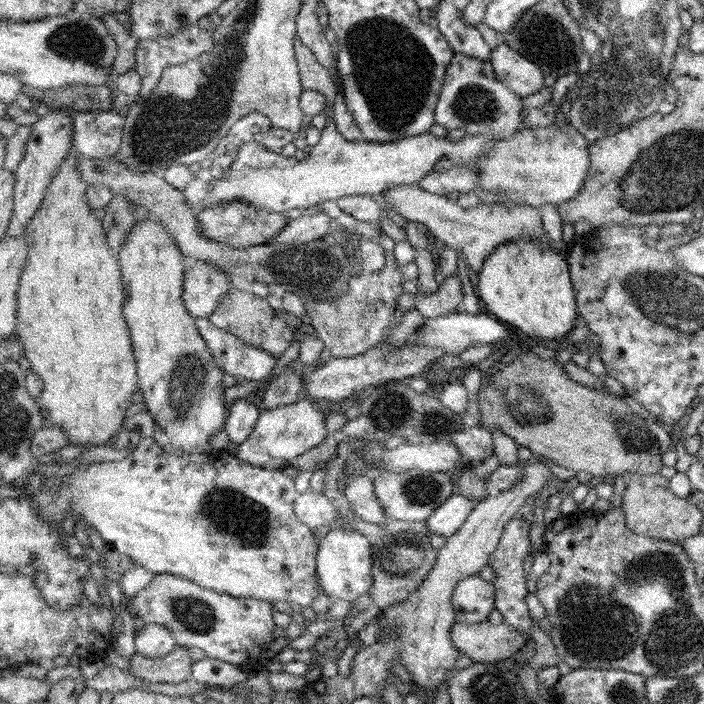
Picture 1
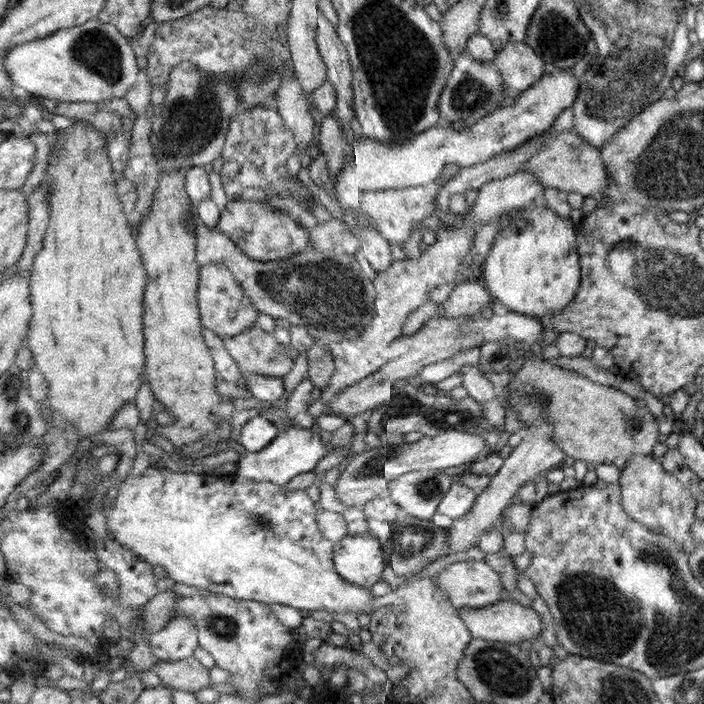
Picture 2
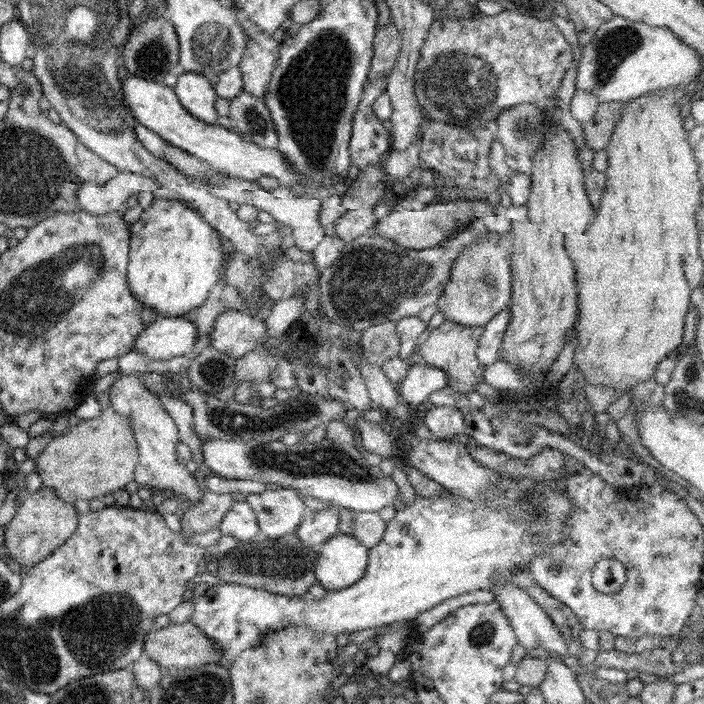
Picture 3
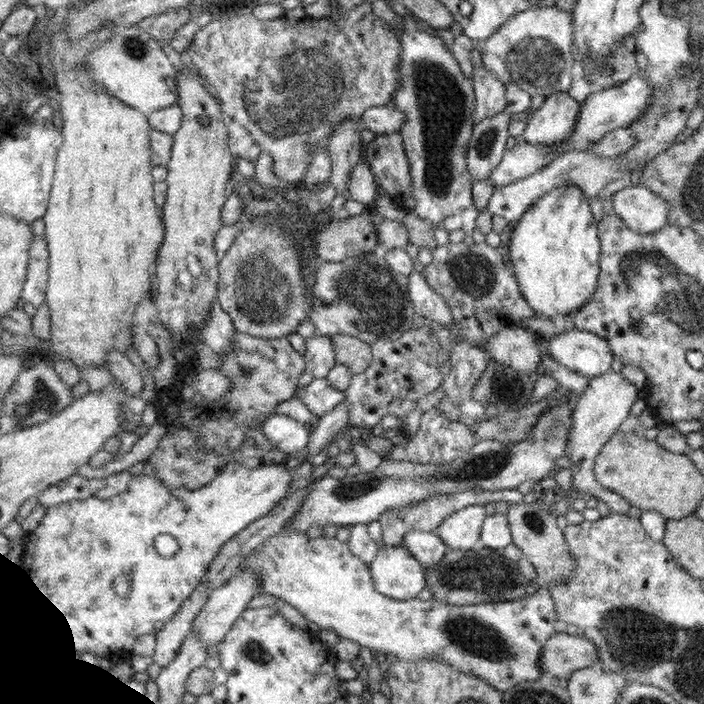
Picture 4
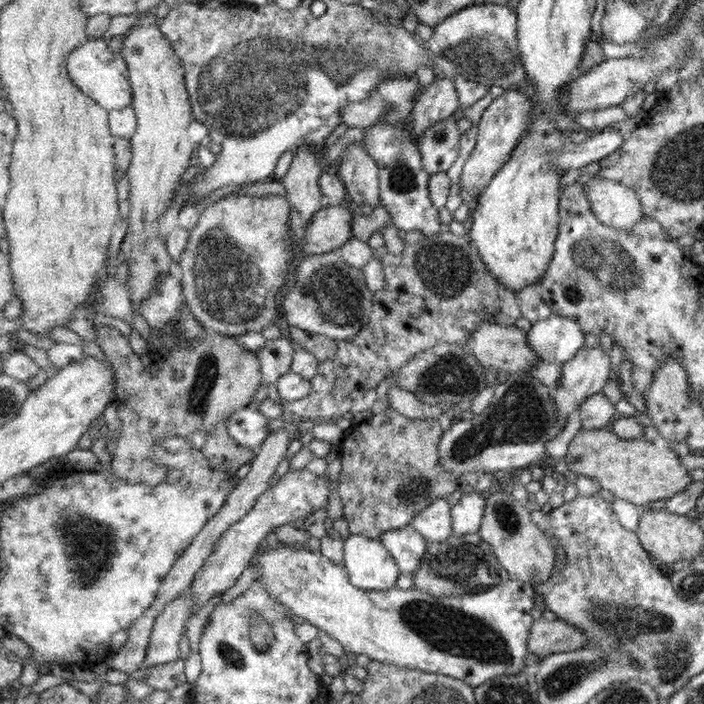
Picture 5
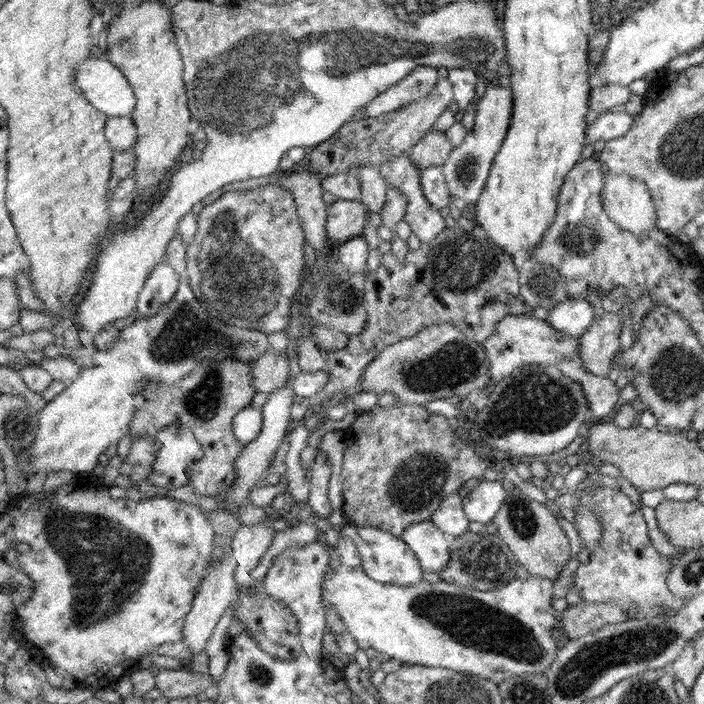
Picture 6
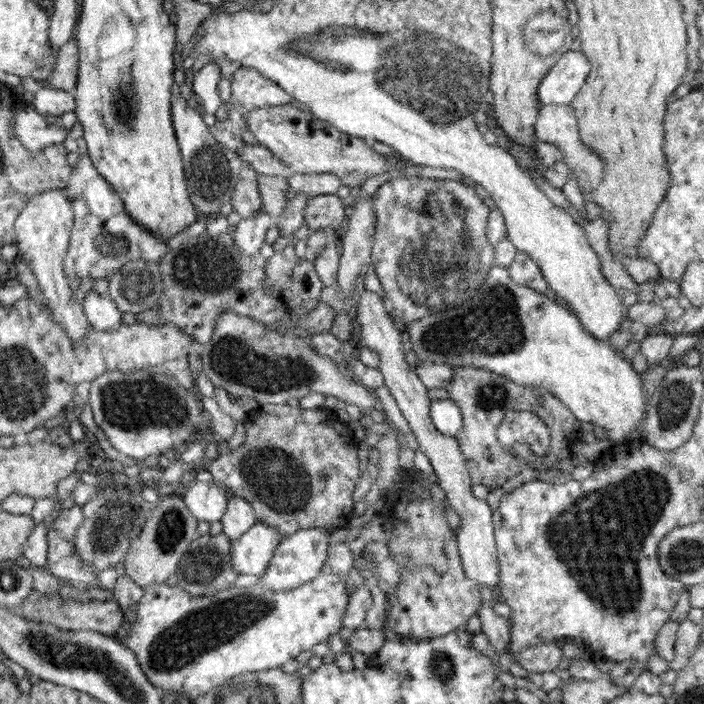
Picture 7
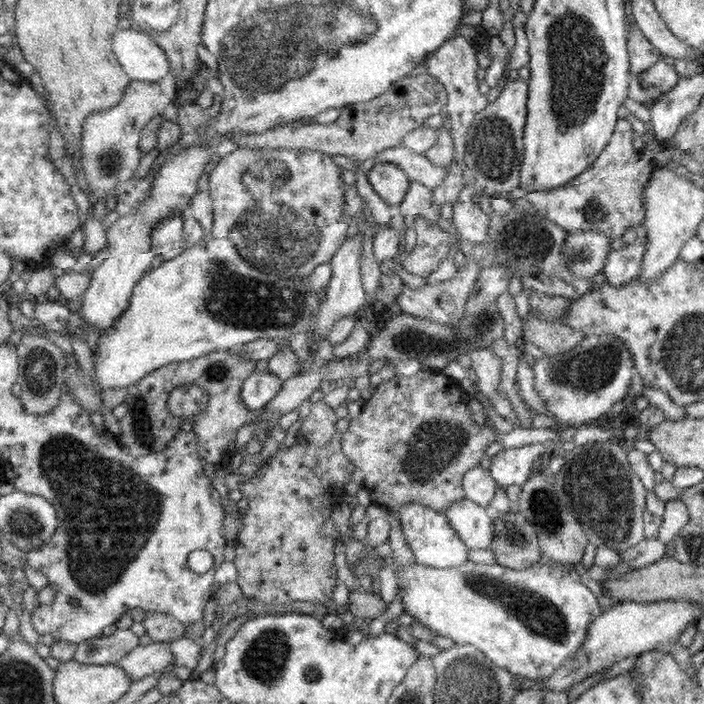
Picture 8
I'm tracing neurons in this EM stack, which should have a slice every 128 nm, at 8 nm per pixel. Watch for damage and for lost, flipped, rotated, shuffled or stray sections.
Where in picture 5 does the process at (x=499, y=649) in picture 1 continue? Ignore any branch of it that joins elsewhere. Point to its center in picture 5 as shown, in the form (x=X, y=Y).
(x=547, y=637)

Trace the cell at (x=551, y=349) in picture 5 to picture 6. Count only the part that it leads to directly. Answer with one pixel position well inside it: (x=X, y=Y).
(x=571, y=317)

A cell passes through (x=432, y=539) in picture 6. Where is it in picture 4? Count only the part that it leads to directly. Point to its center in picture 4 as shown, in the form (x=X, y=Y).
(x=428, y=548)

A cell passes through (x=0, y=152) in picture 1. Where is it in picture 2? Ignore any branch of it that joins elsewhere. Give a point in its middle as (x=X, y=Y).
(x=7, y=169)

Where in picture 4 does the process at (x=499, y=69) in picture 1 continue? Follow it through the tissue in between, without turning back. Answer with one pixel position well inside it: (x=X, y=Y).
(x=554, y=120)

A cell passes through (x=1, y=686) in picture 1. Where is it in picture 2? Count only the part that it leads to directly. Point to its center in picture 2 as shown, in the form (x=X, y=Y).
(x=46, y=702)

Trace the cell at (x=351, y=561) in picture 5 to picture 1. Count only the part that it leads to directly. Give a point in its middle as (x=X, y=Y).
(x=345, y=565)

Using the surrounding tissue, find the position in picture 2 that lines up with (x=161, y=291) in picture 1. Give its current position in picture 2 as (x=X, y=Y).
(x=172, y=306)

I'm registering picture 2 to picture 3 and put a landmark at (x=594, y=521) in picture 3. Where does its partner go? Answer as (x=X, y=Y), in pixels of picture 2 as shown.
(x=117, y=528)

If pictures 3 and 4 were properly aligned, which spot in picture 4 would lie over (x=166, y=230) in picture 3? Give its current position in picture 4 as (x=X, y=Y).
(x=562, y=243)

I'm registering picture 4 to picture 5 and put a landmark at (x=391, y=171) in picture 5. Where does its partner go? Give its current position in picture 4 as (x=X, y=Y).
(x=435, y=180)

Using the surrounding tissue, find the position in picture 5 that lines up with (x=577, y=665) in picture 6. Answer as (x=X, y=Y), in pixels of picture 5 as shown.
(x=563, y=678)

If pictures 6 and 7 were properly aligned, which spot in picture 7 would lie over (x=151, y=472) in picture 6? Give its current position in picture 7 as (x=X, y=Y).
(x=549, y=448)

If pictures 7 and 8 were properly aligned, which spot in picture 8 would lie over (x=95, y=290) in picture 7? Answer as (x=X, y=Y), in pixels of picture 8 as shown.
(x=614, y=260)

